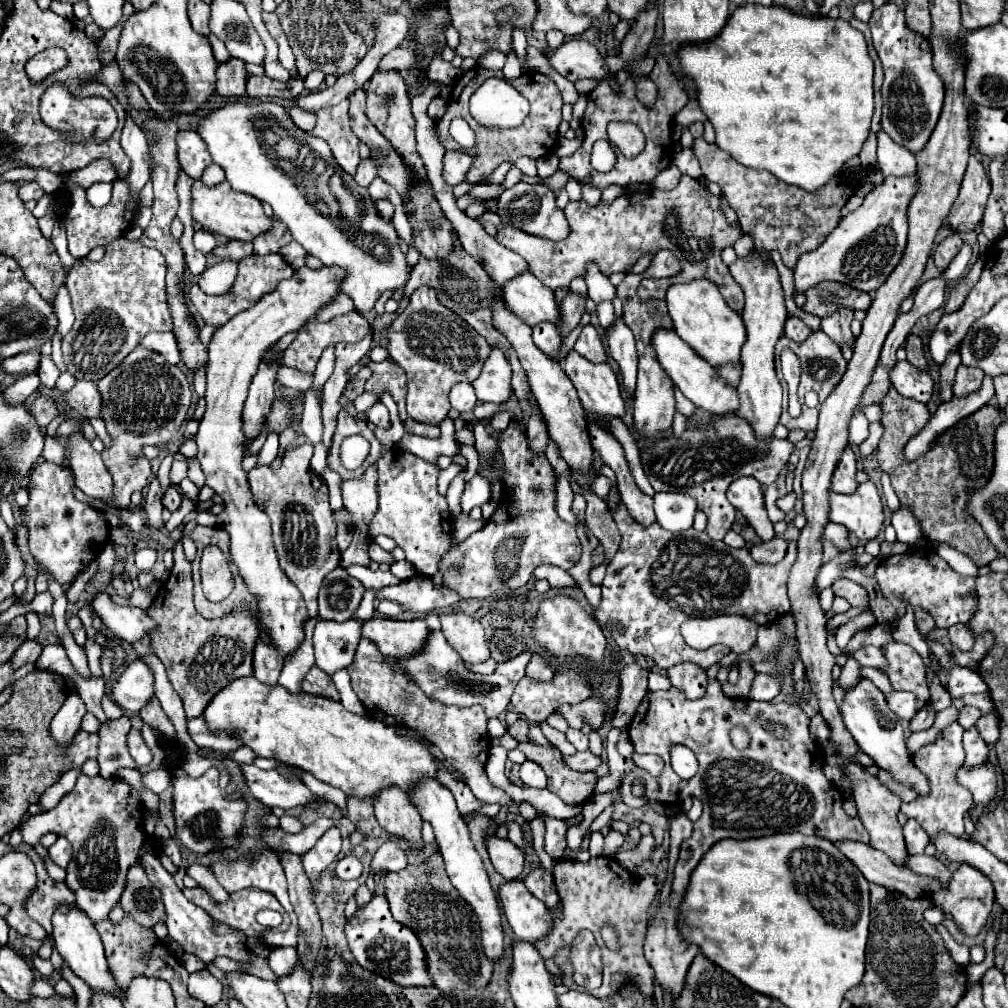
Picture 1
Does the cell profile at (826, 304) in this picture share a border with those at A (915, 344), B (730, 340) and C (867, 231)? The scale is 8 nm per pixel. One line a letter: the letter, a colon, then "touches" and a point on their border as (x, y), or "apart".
A: apart
B: apart
C: touches (837, 281)

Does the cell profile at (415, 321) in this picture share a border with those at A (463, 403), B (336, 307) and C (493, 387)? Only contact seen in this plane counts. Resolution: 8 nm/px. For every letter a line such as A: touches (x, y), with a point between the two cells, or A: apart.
A: touches (452, 387)
B: apart
C: touches (482, 365)

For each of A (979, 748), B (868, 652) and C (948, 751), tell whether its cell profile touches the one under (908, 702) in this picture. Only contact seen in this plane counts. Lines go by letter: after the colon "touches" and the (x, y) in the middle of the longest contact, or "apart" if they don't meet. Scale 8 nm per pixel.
A: apart
B: apart
C: apart

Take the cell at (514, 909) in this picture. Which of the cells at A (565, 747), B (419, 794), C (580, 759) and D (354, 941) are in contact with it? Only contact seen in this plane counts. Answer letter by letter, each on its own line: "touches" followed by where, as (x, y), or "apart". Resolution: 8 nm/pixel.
A: apart
B: touches (499, 906)
C: apart
D: apart

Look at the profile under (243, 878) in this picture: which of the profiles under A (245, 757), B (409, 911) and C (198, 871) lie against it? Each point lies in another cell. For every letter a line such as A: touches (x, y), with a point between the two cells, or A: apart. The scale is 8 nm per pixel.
A: apart
B: apart
C: touches (218, 881)

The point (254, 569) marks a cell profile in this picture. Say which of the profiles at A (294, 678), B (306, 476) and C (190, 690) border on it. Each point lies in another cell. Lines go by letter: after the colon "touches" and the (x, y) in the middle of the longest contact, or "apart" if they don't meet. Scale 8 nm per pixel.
A: touches (302, 641)
B: touches (275, 548)
C: touches (257, 620)

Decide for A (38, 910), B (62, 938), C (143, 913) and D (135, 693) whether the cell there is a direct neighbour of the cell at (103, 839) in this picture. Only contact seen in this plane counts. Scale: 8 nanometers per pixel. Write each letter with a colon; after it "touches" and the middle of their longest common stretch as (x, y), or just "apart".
A: touches (73, 892)
B: touches (86, 913)
C: touches (126, 877)
D: apart

